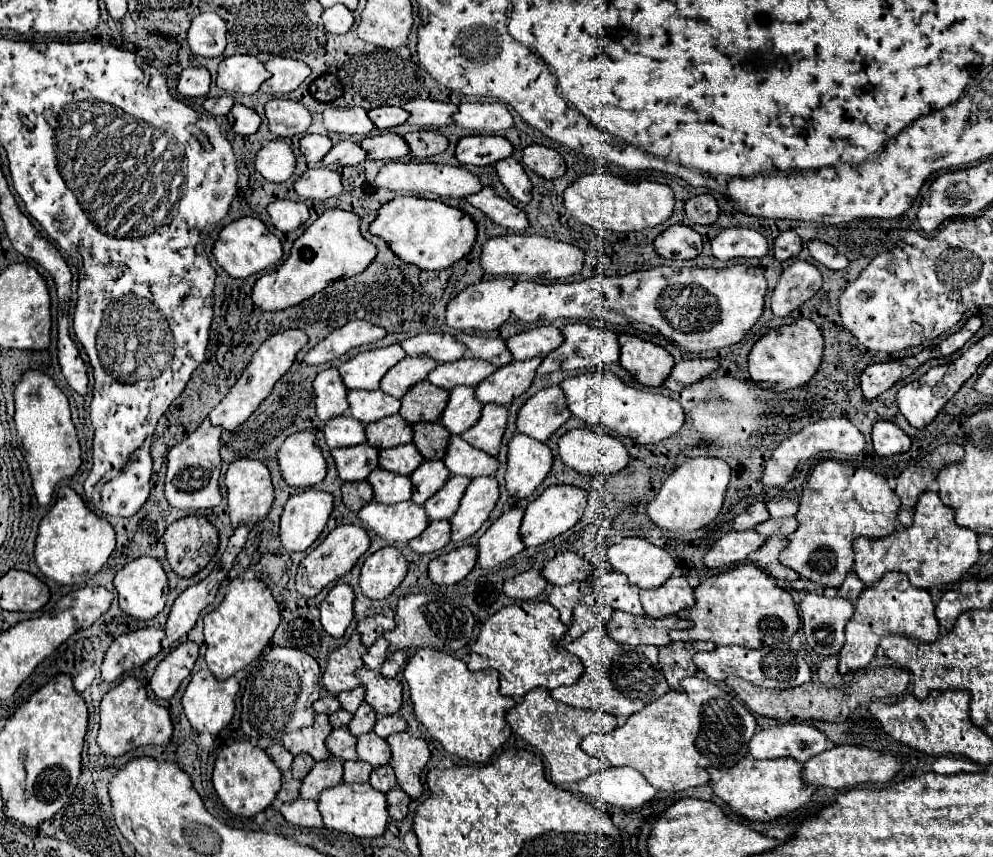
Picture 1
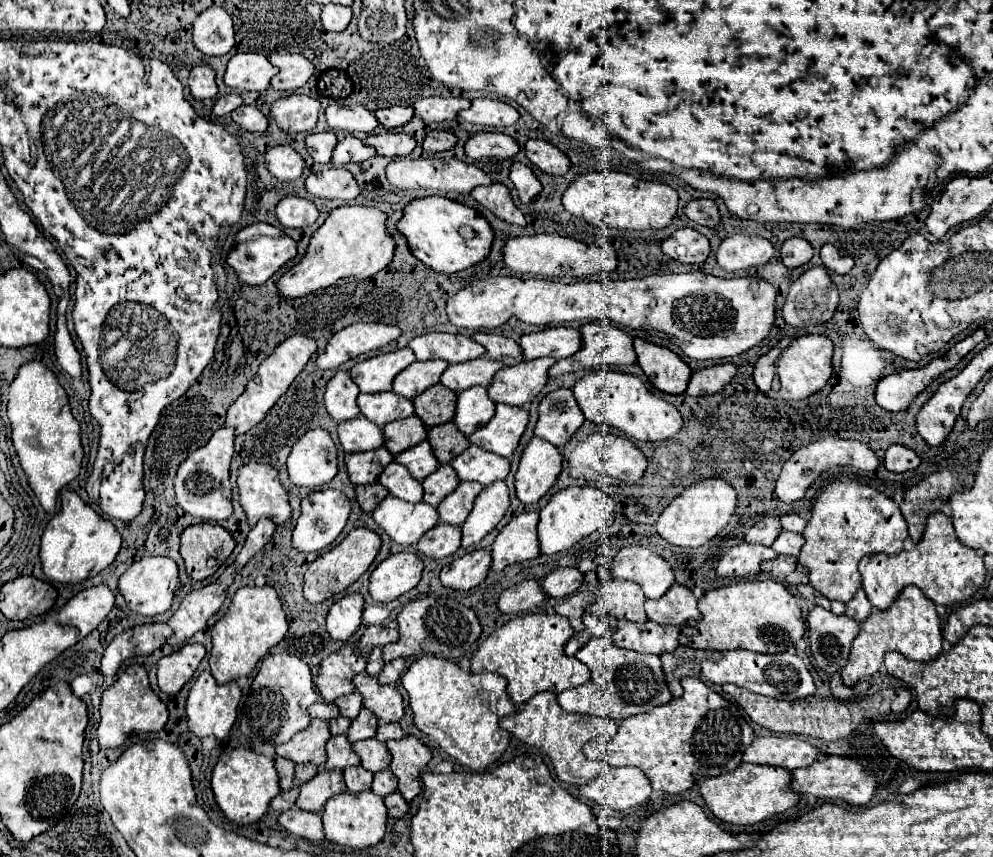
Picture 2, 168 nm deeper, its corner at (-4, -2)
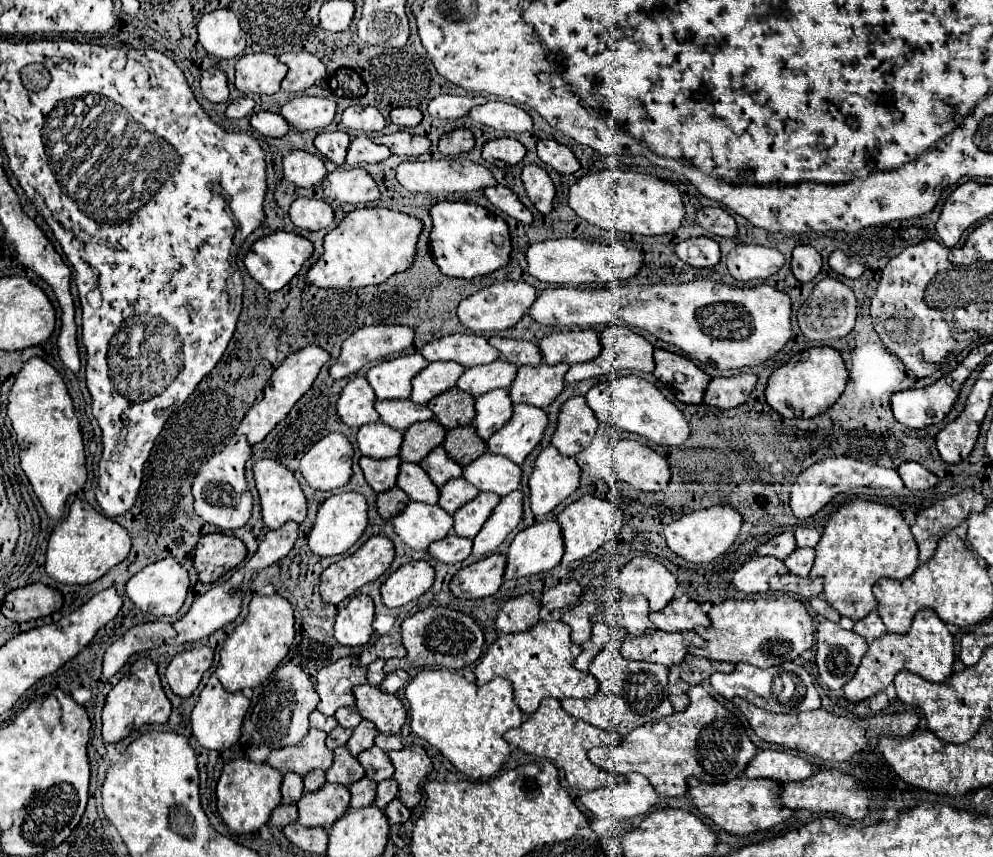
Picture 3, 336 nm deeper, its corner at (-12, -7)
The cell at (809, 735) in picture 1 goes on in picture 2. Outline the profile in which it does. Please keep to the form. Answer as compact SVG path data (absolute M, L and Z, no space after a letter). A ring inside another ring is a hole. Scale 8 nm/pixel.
M770 735L756 737L752 745L742 755L744 763L756 765L774 765L784 767L788 771L808 767L818 759L818 747L806 743L796 735Z

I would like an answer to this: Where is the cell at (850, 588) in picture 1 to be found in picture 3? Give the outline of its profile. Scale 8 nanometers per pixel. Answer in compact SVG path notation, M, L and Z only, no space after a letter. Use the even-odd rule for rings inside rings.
M872 612L854 624L854 632L858 632L866 640L874 640L874 638L886 634L886 626L884 626L882 618L876 612Z

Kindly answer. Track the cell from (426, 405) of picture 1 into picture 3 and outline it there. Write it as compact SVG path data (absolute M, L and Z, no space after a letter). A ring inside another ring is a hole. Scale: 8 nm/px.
M450 388L444 394L432 398L428 408L434 412L434 420L446 430L466 426L474 418L474 398L458 388Z

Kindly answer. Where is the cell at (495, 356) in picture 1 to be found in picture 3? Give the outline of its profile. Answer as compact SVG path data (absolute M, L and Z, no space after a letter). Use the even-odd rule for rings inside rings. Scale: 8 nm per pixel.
M492 336L488 342L500 352L500 358L504 358L516 366L538 366L538 364L542 364L542 354L540 354L538 346L532 342L510 340L510 338L500 338L500 336Z

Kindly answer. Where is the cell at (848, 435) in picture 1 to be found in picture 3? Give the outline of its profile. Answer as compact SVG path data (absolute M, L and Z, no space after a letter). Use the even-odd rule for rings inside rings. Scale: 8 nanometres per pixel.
M832 456L832 458L824 458L824 460L816 462L810 468L800 472L796 484L792 484L792 494L790 494L792 514L798 518L814 516L824 504L830 502L832 496L836 496L840 492L848 492L850 488L856 488L856 486L890 488L892 492L900 492L904 488L902 478L898 476L898 472L894 468L884 468L878 464L864 464L850 456Z

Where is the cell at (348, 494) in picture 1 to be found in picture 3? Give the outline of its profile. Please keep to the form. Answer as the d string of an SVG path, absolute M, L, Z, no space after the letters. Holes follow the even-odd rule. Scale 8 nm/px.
M394 486L392 490L380 492L380 494L376 496L378 514L380 514L384 520L390 520L390 518L396 516L398 512L402 512L408 502L410 502L410 498L408 498L400 488L396 488L396 486Z

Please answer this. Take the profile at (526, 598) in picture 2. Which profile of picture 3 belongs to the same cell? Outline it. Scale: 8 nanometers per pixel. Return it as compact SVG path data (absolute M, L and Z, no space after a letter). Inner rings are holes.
M532 594L510 598L496 618L496 628L504 634L508 632L524 632L538 622L540 602L534 600Z

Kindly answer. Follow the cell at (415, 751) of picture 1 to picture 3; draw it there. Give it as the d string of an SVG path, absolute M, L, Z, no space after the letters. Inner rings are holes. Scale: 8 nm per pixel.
M410 746L404 750L392 752L388 756L396 768L394 780L400 784L398 798L406 808L414 808L422 800L420 782L432 770L432 760L428 758L426 750L420 746Z

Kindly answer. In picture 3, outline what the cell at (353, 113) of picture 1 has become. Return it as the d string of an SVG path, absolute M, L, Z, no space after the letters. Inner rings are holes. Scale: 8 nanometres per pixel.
M350 106L342 112L342 124L348 130L374 134L374 132L380 132L386 126L386 120L372 106Z

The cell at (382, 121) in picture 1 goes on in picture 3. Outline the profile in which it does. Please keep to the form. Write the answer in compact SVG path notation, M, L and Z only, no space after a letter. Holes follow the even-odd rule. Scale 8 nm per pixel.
M396 108L390 112L390 120L396 126L402 128L410 128L410 126L418 126L422 120L422 112L418 108Z

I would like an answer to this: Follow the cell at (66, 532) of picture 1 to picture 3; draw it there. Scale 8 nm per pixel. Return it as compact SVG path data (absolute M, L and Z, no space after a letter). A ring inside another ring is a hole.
M74 500L66 520L62 520L50 540L46 552L46 572L62 584L90 584L102 578L112 566L120 564L130 552L130 534L114 520L102 516L84 500Z

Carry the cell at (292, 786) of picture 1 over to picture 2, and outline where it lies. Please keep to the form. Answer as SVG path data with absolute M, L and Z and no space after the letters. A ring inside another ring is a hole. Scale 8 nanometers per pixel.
M294 785L290 791L284 791L284 793L276 795L276 797L270 801L270 807L272 807L272 809L276 809L276 811L292 809L292 807L294 807L296 797L298 797L298 785Z

